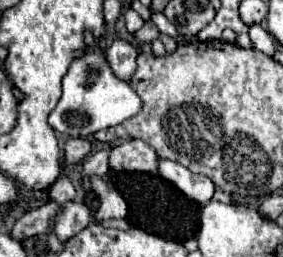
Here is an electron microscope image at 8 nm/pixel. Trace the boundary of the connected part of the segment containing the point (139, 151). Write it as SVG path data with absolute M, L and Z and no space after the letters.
M128 140L110 150L110 170L116 172L158 172L160 156L142 140Z

